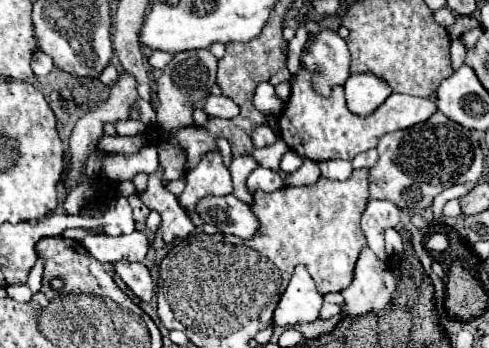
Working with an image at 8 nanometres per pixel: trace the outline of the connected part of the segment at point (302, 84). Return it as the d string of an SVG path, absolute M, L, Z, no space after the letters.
M300 65L298 73L292 77L290 97L284 105L284 111L278 117L278 125L280 125L284 143L294 153L298 153L302 159L312 159L316 163L322 163L322 161L330 161L330 159L338 157L338 159L350 161L358 153L374 149L382 135L422 123L436 111L436 105L430 99L392 93L372 115L368 115L368 117L354 115L346 107L342 85L334 85L332 95L326 99L320 93L316 93L310 75L312 75L312 71L308 71L306 67Z

